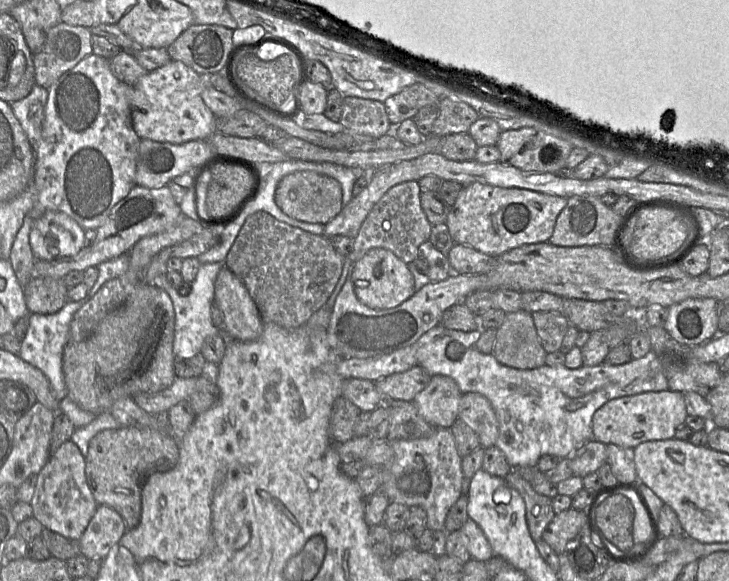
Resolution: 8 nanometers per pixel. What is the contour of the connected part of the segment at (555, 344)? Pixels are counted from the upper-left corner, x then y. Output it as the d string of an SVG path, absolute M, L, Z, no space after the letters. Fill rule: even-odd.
M538 311L532 313L541 344L548 353L559 351L570 322L563 313Z

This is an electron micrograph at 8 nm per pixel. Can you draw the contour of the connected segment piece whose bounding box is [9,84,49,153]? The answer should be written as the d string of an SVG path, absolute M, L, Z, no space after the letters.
M35 84L28 96L9 103L26 133L34 153L41 137L48 95L48 89Z

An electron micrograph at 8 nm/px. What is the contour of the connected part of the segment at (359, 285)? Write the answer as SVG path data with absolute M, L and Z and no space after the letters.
M384 248L369 250L354 264L352 281L358 300L373 309L396 307L415 293L415 281L409 265Z

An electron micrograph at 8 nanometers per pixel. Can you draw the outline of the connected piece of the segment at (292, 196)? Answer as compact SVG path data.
M308 170L284 176L275 192L275 202L287 216L302 222L323 225L341 212L344 207L342 197L342 187L336 179Z

